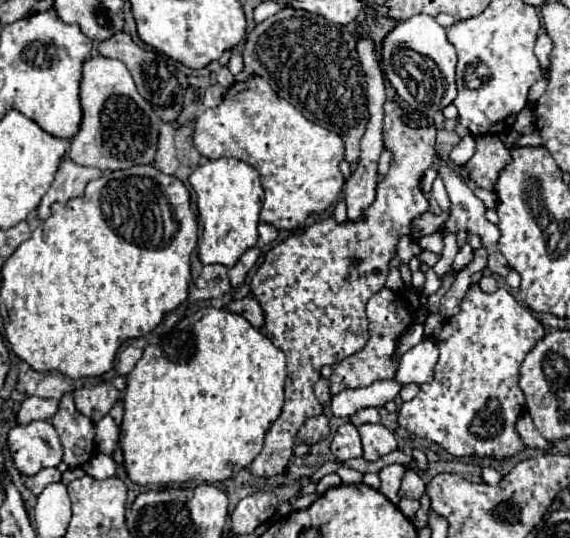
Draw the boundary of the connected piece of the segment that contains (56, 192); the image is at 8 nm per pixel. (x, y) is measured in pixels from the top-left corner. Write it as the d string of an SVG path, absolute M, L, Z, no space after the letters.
M62 159L52 187L48 189L48 193L42 197L42 201L38 205L38 217L46 219L48 209L54 201L66 203L72 197L84 195L84 187L88 185L88 181L98 179L100 175L102 175L102 171L96 167L82 167L82 165L76 165L68 159Z

